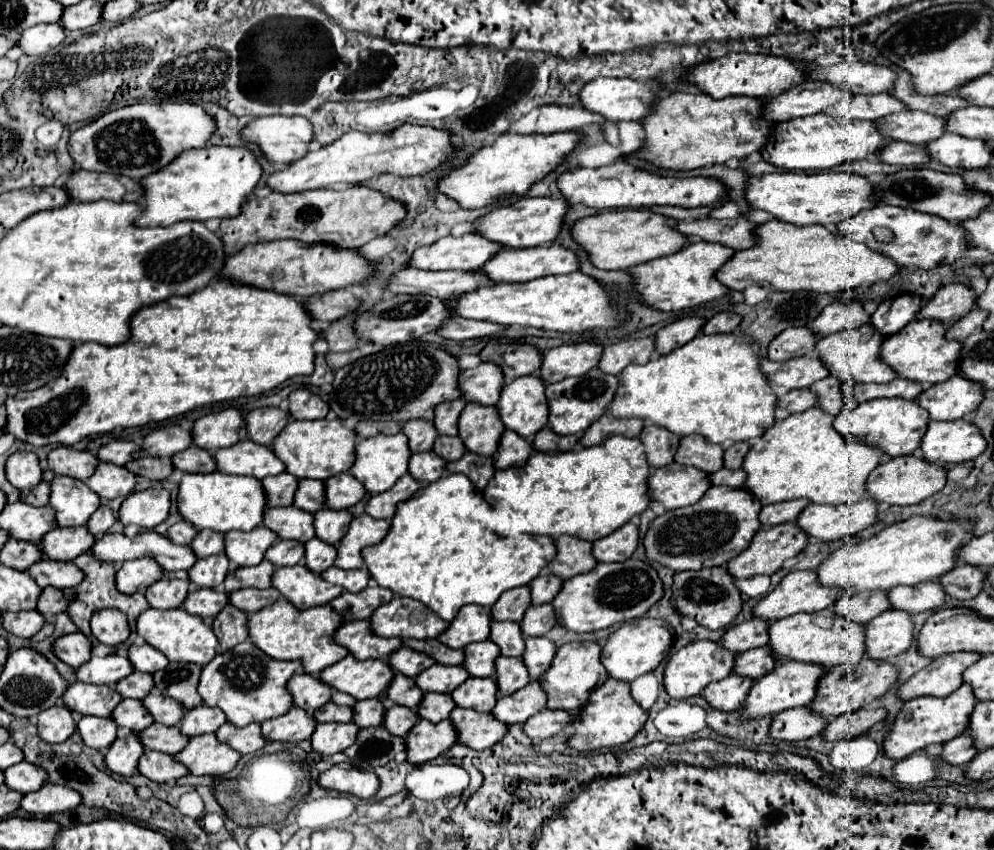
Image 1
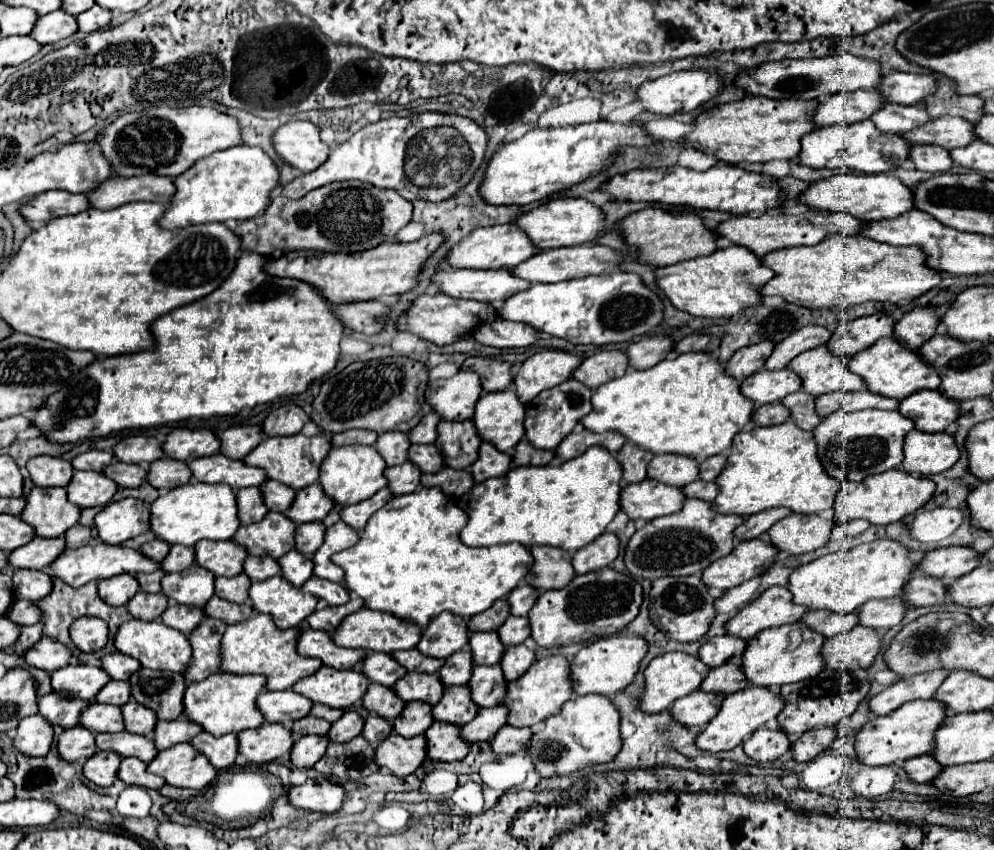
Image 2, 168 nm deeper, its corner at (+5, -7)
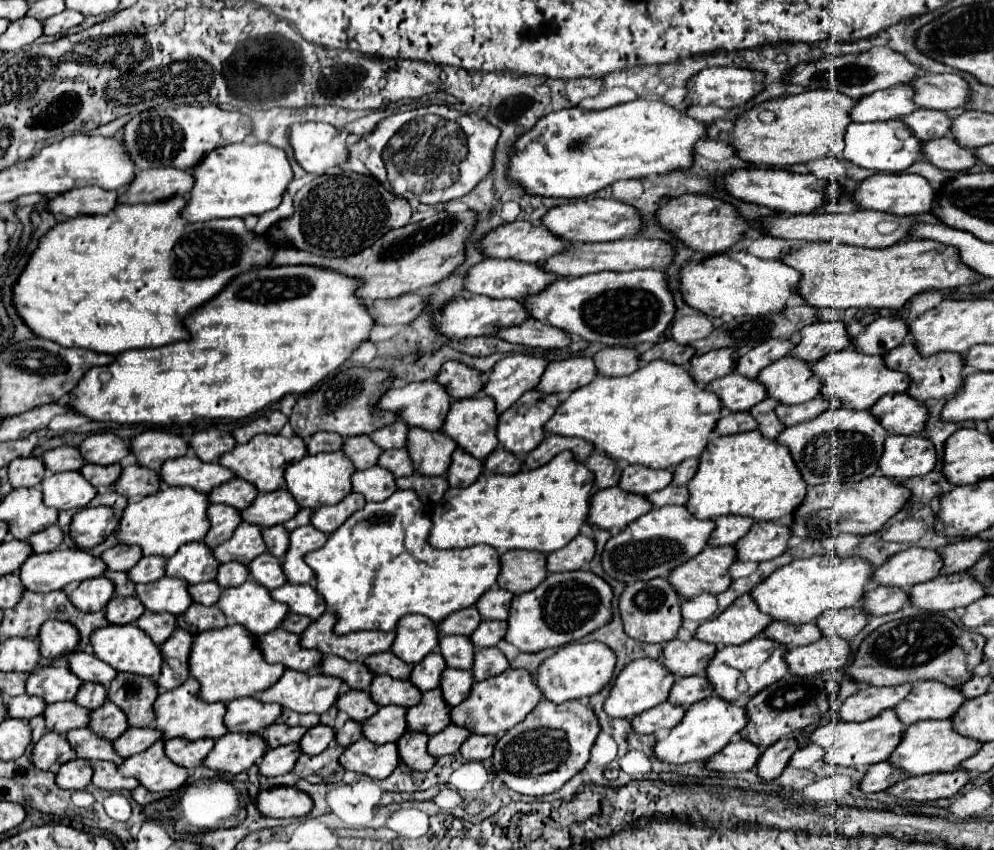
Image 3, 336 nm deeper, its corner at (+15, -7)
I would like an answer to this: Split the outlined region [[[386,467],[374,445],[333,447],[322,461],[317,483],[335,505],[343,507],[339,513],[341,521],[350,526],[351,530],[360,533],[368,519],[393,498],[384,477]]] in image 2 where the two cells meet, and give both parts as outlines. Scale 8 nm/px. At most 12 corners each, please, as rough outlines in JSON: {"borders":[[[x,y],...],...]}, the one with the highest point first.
{"borders":[[[374,445],[333,447],[317,483],[335,505],[387,487]],[[389,487],[358,504],[343,506],[341,521],[360,533],[392,498]]]}

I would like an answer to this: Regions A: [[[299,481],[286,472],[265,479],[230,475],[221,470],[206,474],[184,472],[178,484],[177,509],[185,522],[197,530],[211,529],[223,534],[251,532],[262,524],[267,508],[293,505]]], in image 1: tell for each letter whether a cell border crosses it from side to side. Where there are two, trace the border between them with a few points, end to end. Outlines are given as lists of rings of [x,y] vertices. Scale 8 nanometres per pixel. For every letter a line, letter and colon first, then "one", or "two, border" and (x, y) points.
A: two, border (260, 479), (264, 493), (268, 507)

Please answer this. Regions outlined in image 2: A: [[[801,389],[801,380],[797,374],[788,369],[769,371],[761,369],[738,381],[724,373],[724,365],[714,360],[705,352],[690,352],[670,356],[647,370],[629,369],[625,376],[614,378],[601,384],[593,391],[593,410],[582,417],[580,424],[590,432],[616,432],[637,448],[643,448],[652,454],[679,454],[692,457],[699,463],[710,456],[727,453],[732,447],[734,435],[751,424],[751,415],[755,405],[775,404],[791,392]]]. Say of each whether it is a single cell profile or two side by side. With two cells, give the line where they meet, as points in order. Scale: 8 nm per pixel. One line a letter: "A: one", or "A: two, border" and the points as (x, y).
A: two, border (741, 381), (739, 389), (754, 405)

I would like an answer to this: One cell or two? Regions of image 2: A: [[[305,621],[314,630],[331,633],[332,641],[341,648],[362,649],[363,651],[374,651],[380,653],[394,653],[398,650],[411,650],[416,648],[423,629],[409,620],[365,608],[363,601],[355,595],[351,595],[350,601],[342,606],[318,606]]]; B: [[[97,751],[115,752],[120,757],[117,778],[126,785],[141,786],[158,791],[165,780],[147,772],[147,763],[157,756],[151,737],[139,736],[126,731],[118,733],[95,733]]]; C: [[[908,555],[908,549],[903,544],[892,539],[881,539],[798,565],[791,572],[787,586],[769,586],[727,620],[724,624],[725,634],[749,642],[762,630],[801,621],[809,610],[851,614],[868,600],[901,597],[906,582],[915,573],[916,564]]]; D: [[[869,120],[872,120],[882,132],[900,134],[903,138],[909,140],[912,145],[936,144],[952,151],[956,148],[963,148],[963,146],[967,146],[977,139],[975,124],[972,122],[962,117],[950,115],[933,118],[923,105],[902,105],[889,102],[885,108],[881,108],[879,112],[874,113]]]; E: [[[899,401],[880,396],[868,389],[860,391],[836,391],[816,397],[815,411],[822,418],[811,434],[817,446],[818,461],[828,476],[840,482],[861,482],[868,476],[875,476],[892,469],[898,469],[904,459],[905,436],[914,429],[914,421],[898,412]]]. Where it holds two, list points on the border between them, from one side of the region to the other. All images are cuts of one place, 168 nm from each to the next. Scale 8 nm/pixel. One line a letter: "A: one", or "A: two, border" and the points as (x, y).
A: two, border (363, 607), (349, 613), (331, 633)
B: two, border (121, 759), (133, 756), (146, 763)
C: two, border (787, 586), (790, 599), (807, 610)
D: two, border (933, 118), (923, 126), (900, 134)
E: two, border (897, 410), (866, 408), (846, 411), (837, 409), (822, 418)

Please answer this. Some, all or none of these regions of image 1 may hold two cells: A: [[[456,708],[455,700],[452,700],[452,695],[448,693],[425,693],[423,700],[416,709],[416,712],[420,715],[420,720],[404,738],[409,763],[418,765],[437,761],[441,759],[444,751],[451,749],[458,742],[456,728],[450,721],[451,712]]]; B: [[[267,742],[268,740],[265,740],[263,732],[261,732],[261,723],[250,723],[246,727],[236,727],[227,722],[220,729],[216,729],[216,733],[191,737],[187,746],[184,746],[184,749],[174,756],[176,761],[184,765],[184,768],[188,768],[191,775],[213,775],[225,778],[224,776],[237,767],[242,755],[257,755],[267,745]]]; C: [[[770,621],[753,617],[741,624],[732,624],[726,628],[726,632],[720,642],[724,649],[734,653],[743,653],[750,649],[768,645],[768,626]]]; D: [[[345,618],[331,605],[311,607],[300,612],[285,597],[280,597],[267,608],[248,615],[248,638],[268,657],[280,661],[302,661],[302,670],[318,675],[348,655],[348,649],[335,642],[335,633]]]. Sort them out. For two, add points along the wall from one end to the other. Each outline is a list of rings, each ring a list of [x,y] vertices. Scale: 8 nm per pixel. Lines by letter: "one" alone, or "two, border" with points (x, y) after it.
A: two, border (420, 718), (426, 718), (433, 723), (443, 718), (449, 718)
B: two, border (215, 733), (214, 735), (220, 742), (228, 744), (242, 754)
C: one
D: one

